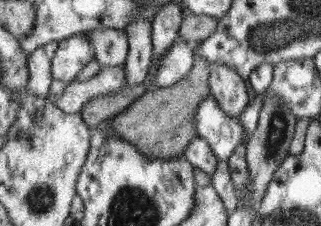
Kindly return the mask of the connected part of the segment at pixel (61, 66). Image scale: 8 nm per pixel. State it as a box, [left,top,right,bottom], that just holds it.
[52,34,95,84]

